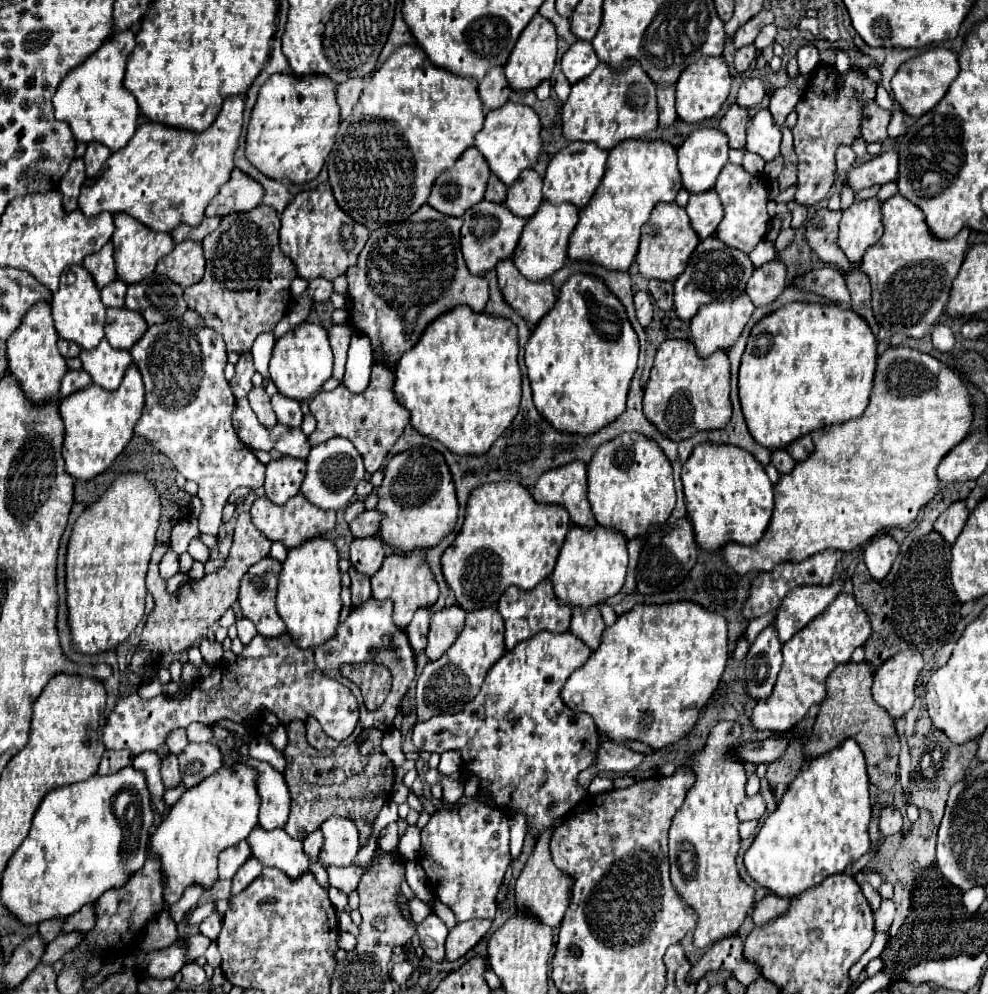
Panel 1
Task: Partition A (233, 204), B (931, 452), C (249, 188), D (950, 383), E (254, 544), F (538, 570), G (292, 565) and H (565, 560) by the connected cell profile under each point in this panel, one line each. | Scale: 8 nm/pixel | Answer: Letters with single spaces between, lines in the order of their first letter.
A C
B D
E
F
G
H

